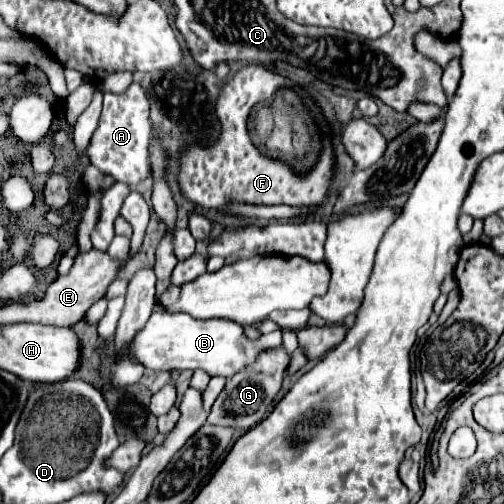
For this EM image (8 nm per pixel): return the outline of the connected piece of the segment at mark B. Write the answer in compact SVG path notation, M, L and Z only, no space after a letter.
M154 310L152 318L146 322L144 330L132 340L132 354L138 362L152 370L206 370L210 376L230 378L242 368L256 362L258 354L270 348L282 346L282 330L264 334L260 340L250 340L244 334L244 328L234 320L210 318L198 320L186 312L164 312Z

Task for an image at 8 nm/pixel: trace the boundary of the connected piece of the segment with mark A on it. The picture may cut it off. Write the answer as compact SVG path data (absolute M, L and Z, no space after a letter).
M132 82L128 90L122 94L104 92L104 108L98 128L88 144L88 158L104 174L114 176L116 180L128 186L136 186L148 176L150 170L150 156L148 156L150 132L152 132L150 102L140 84Z

